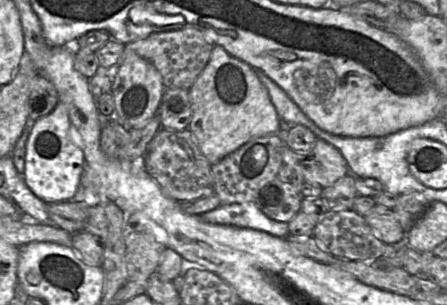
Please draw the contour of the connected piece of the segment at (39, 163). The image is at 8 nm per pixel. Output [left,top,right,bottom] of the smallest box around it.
[23,101,85,202]

